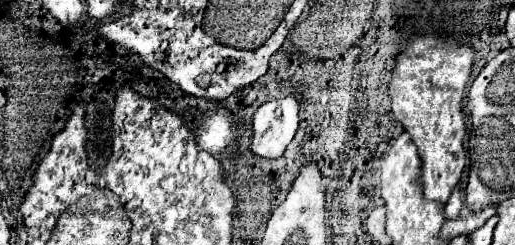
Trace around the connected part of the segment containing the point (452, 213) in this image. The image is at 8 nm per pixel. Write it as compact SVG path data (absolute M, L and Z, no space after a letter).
M460 181L455 189L452 192L444 210L445 218L448 220L454 220L460 216L460 211L462 209L463 201L462 201L462 182Z

